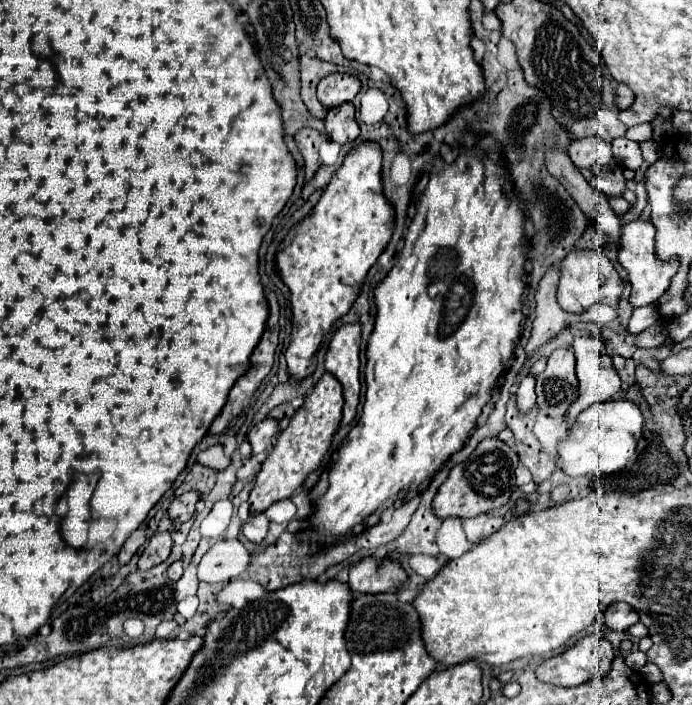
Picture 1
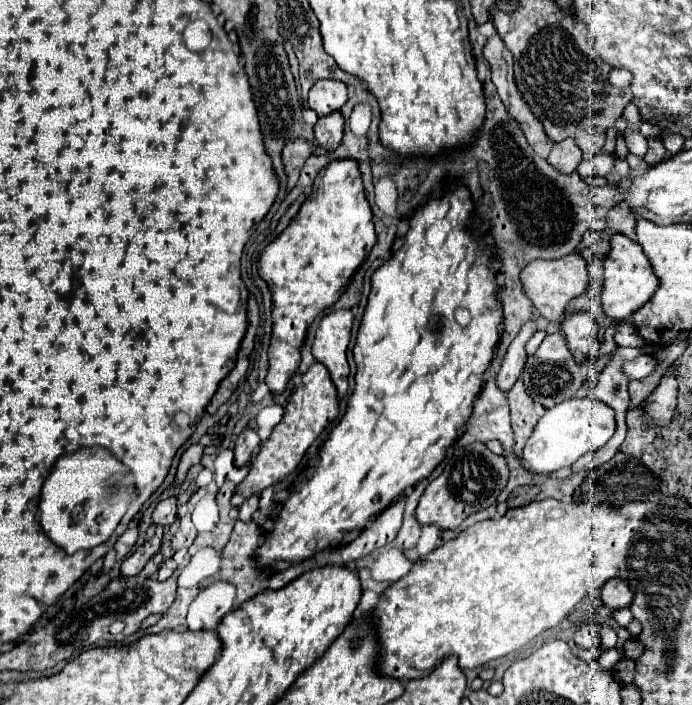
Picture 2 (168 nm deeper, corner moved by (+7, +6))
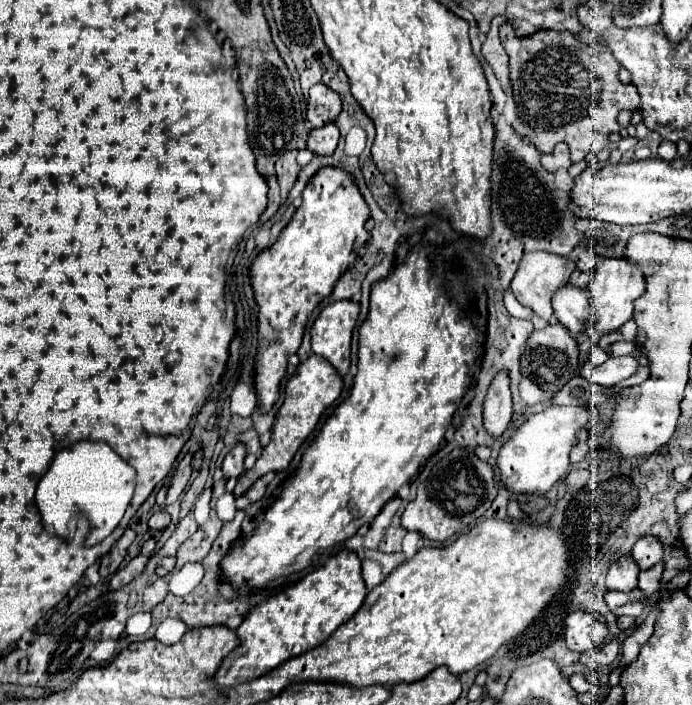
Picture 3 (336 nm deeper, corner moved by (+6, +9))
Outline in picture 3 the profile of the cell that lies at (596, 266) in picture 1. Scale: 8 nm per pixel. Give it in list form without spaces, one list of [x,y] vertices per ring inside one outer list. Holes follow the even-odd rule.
[[[529,252],[523,256],[519,270],[511,282],[511,290],[515,294],[515,298],[523,304],[529,306],[537,316],[541,316],[543,320],[549,320],[553,316],[553,308],[551,308],[551,298],[553,294],[567,286],[571,280],[571,274],[577,270],[577,264],[571,258],[565,256],[553,256],[549,252]]]

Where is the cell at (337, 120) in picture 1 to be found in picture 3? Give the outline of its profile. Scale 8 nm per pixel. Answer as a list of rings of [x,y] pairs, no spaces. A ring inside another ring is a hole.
[[[329,122],[321,128],[313,128],[307,142],[309,150],[315,154],[333,154],[339,142],[339,128],[335,126],[335,122]]]

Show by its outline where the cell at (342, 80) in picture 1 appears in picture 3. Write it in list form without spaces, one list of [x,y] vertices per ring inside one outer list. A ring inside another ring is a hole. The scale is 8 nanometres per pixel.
[[[315,84],[307,98],[307,120],[313,128],[333,122],[341,112],[341,96],[325,84]]]

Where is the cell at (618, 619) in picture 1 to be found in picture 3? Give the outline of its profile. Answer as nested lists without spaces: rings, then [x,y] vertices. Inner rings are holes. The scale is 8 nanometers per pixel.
[[[625,554],[619,558],[607,574],[607,590],[617,590],[617,592],[631,592],[637,588],[639,582],[639,566],[637,562]]]

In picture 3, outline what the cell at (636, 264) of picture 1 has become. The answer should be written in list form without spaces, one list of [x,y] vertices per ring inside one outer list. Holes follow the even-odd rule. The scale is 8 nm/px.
[[[625,256],[621,258],[601,258],[595,268],[595,278],[591,282],[591,298],[595,306],[595,322],[591,328],[599,334],[611,332],[623,326],[633,314],[633,300],[645,292],[645,276],[637,264],[631,264]]]

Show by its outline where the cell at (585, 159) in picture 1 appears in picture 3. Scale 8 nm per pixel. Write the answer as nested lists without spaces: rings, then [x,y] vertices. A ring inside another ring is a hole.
[[[557,144],[553,152],[541,154],[541,164],[549,172],[555,172],[559,168],[569,168],[573,164],[571,158],[569,158],[569,146],[567,144]]]

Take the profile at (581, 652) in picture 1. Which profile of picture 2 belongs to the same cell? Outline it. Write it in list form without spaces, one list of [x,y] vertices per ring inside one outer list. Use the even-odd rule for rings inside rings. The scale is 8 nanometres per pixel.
[[[582,625],[576,633],[574,633],[574,643],[580,649],[598,649],[600,647],[600,637],[592,631],[590,625]]]

